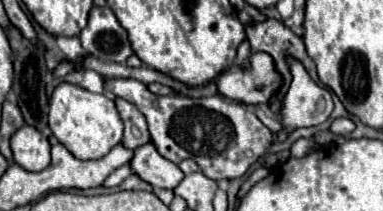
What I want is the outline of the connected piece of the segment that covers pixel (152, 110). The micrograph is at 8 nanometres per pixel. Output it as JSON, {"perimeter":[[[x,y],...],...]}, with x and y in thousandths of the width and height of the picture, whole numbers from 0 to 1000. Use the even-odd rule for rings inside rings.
{"perimeter":[[[285,374],[274,393],[274,412],[295,422],[295,441],[305,460],[332,469],[379,545],[389,630],[394,630],[394,668],[410,687],[410,716],[426,744],[436,744],[452,773],[473,773],[478,754],[504,754],[546,848],[577,858],[577,848],[634,839],[645,820],[645,801],[666,763],[676,763],[676,744],[687,744],[713,678],[713,630],[671,564],[671,545],[661,526],[645,526],[634,498],[614,498],[614,479],[593,479],[587,460],[572,460],[572,450],[525,460],[525,469],[478,460],[478,450],[415,460],[415,450],[399,450],[384,422],[384,403],[373,403],[368,384],[352,384],[352,374]]]}

